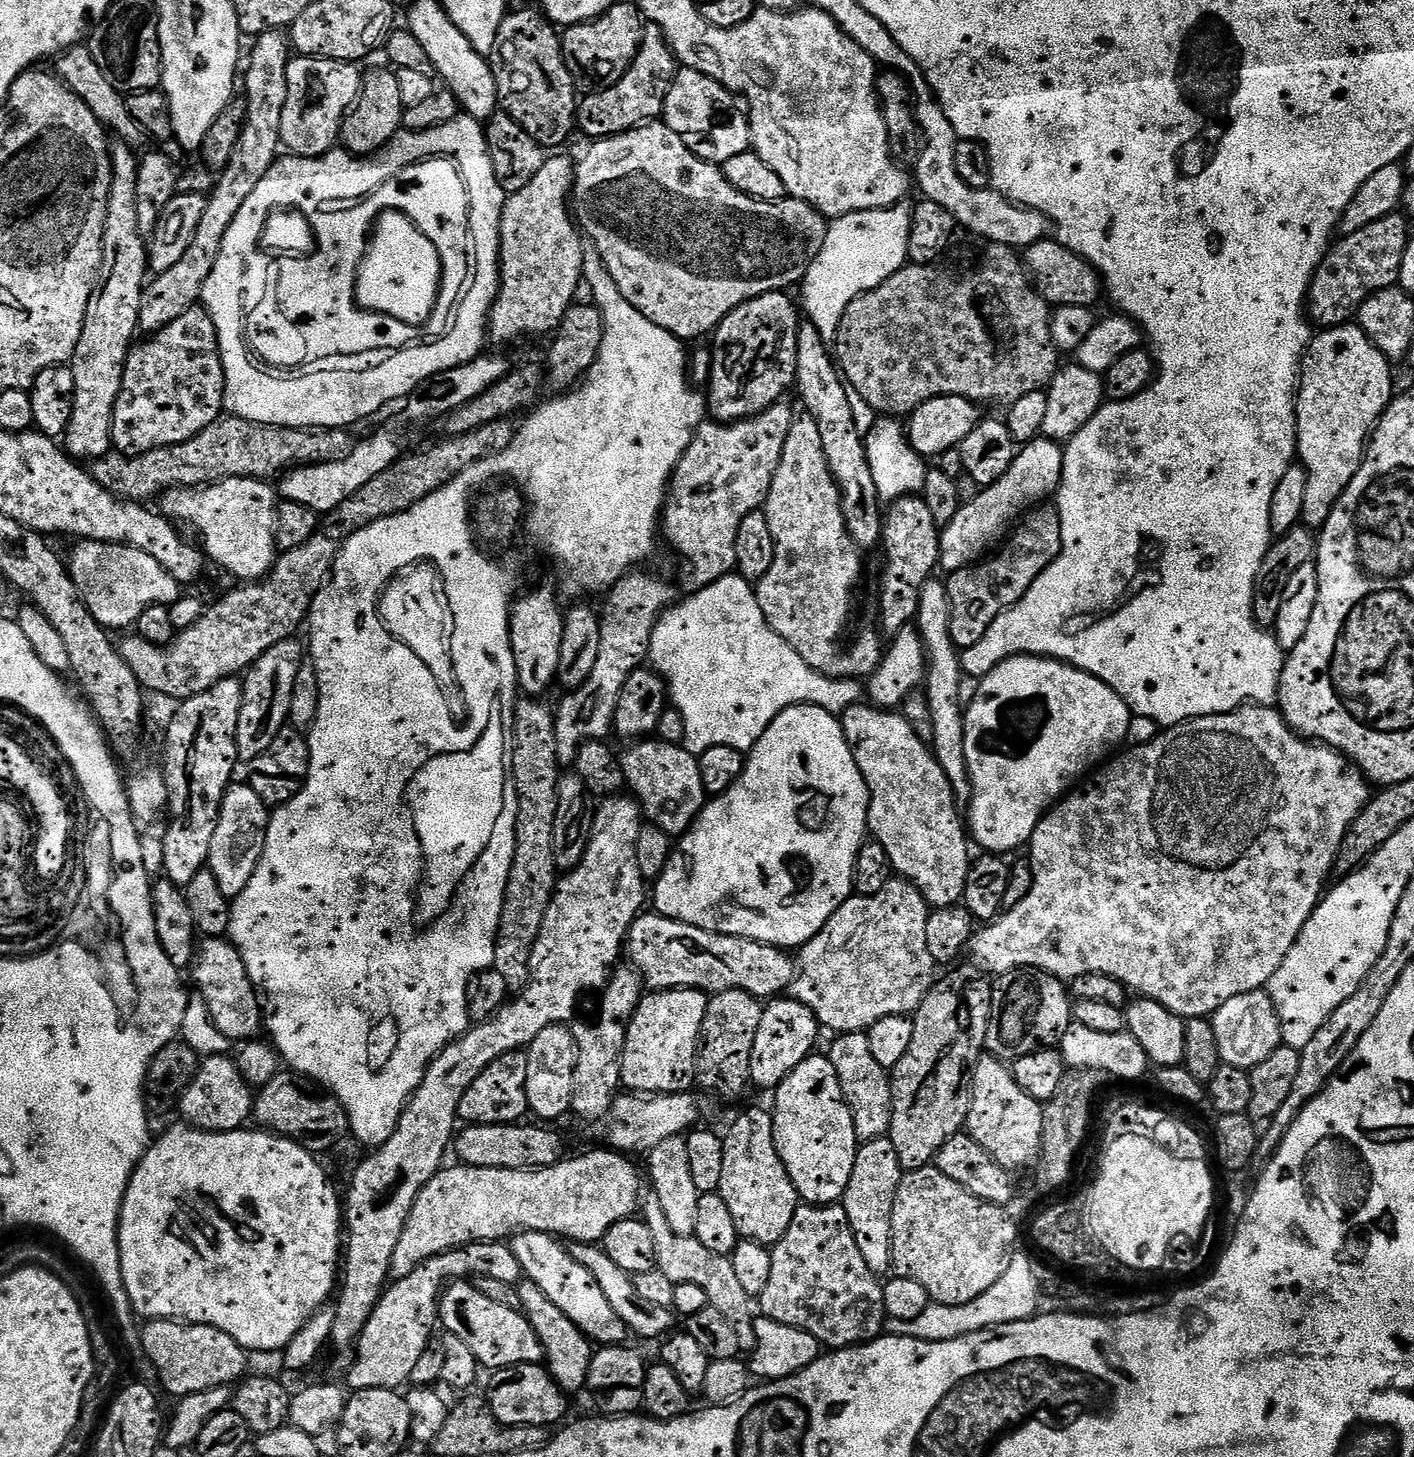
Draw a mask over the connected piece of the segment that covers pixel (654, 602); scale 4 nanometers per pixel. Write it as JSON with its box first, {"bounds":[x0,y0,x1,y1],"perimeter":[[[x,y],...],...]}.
{"bounds":[555,570,673,765],"perimeter":[[[633,570],[607,593],[600,617],[600,645],[598,658],[590,678],[580,688],[571,689],[560,705],[555,705],[556,753],[561,765],[576,763],[576,752],[592,740],[607,741],[613,735],[612,719],[618,706],[618,694],[626,686],[626,678],[647,661],[648,647],[657,620],[673,603],[672,588],[656,576],[647,576],[644,570]]]}

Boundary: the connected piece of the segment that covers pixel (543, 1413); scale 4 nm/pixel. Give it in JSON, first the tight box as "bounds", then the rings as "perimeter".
{"bounds":[486,1363,568,1428],"perimeter":[[[543,1363],[515,1364],[491,1373],[492,1381],[488,1384],[486,1399],[494,1410],[494,1418],[498,1422],[510,1426],[542,1426],[548,1428],[552,1424],[559,1425],[568,1404],[566,1394],[556,1385],[554,1378]]]}

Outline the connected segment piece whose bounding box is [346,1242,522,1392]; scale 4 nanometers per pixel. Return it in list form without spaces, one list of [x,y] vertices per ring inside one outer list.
[[[507,1243],[467,1244],[465,1248],[455,1248],[442,1253],[441,1256],[435,1256],[422,1262],[422,1266],[418,1266],[413,1272],[406,1274],[406,1278],[389,1283],[388,1287],[384,1289],[384,1297],[378,1302],[374,1314],[370,1314],[359,1340],[354,1345],[354,1359],[346,1373],[349,1384],[347,1387],[352,1392],[382,1390],[383,1388],[403,1389],[410,1381],[410,1370],[414,1370],[418,1358],[422,1358],[422,1354],[433,1343],[432,1331],[438,1328],[438,1309],[442,1290],[453,1282],[482,1276],[494,1278],[498,1282],[506,1282],[513,1286],[521,1283],[520,1263],[518,1258],[514,1258],[512,1249]]]

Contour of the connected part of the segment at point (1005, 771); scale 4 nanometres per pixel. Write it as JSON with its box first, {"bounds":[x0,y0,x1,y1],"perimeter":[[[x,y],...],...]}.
{"bounds":[964,656,1132,854],"perimeter":[[[1011,656],[1009,660],[1003,660],[1001,664],[994,666],[994,670],[990,670],[990,674],[986,674],[981,679],[976,700],[967,705],[964,713],[966,762],[968,763],[968,777],[972,780],[972,803],[970,805],[970,811],[972,811],[972,824],[970,820],[971,839],[975,843],[977,840],[984,847],[981,849],[988,854],[1008,854],[1004,852],[1012,852],[1015,848],[1022,847],[1023,844],[1025,847],[1031,841],[1034,830],[1041,818],[1044,817],[1045,812],[1053,807],[1085,775],[1083,772],[1087,768],[1093,767],[1092,769],[1095,769],[1097,767],[1095,764],[1100,759],[1103,761],[1105,758],[1111,757],[1117,751],[1115,748],[1119,744],[1121,746],[1125,743],[1127,728],[1130,726],[1132,718],[1132,712],[1126,706],[1126,702],[1109,684],[1094,678],[1089,672],[1078,670],[1073,664],[1064,664],[1060,660],[1051,660],[1048,656]]]}

